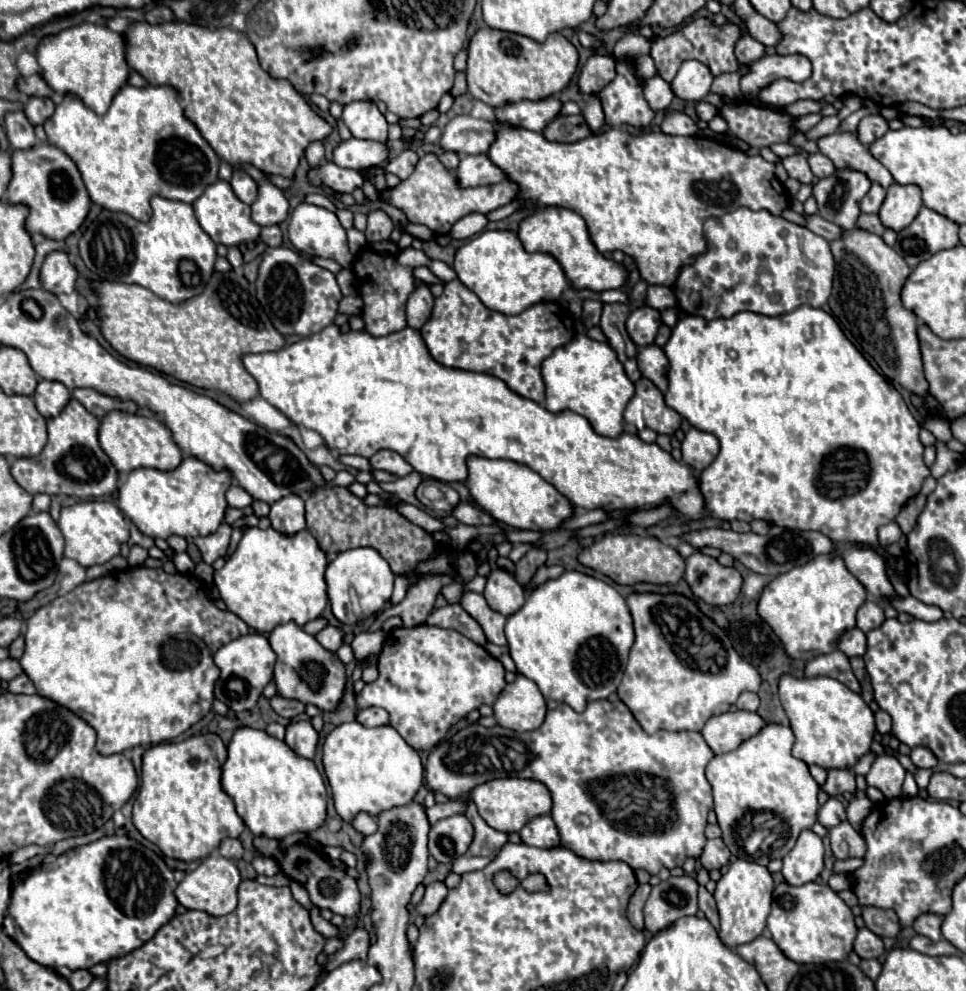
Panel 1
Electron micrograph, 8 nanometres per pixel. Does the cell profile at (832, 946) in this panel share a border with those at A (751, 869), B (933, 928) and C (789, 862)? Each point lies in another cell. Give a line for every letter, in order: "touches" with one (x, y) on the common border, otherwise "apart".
A: touches (770, 909)
B: apart
C: touches (799, 885)

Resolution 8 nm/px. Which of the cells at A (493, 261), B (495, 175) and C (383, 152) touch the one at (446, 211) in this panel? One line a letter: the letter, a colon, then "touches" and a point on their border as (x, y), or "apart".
A: apart
B: touches (476, 186)
C: apart

